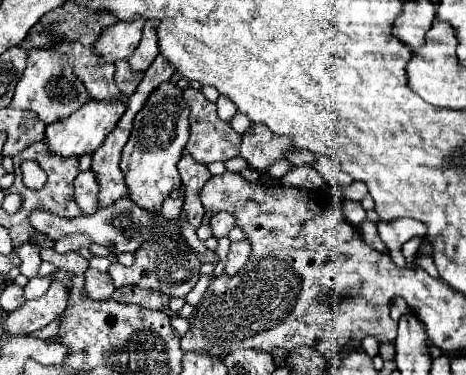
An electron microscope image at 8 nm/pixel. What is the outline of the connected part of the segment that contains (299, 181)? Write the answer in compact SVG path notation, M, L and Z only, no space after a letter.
M294 165L282 179L282 185L292 185L292 187L322 187L324 179L322 175L310 167L310 165Z

